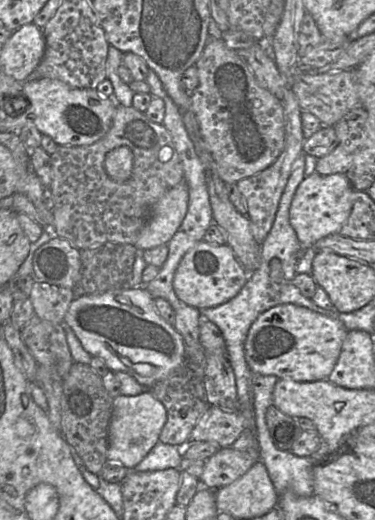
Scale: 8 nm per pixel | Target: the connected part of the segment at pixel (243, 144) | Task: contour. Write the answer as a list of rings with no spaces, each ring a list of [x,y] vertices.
[[[211,17],[208,42],[195,64],[199,84],[191,93],[191,100],[201,134],[217,165],[220,178],[225,183],[236,183],[269,167],[283,151],[285,144],[284,106],[280,99],[258,84],[245,59],[225,44],[222,35],[223,32]]]

